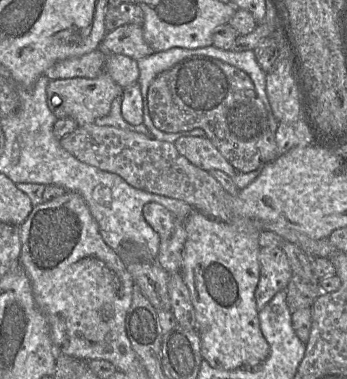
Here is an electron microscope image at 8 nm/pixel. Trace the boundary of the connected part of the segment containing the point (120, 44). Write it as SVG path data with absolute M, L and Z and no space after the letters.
M125 24L106 32L100 49L106 54L122 54L134 60L156 53L146 43L143 27L138 24Z

